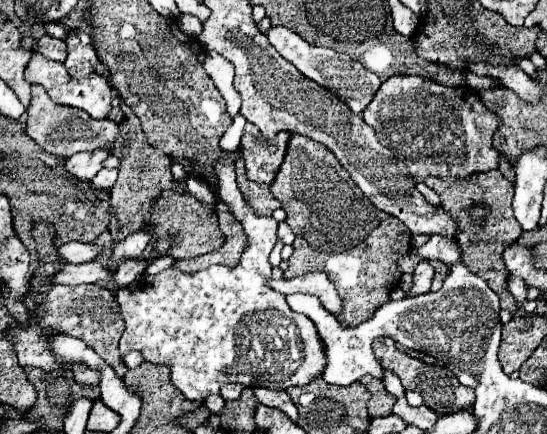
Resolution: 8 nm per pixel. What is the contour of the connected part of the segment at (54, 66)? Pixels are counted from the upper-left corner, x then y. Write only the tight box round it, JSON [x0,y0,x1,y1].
[24,51,112,119]

